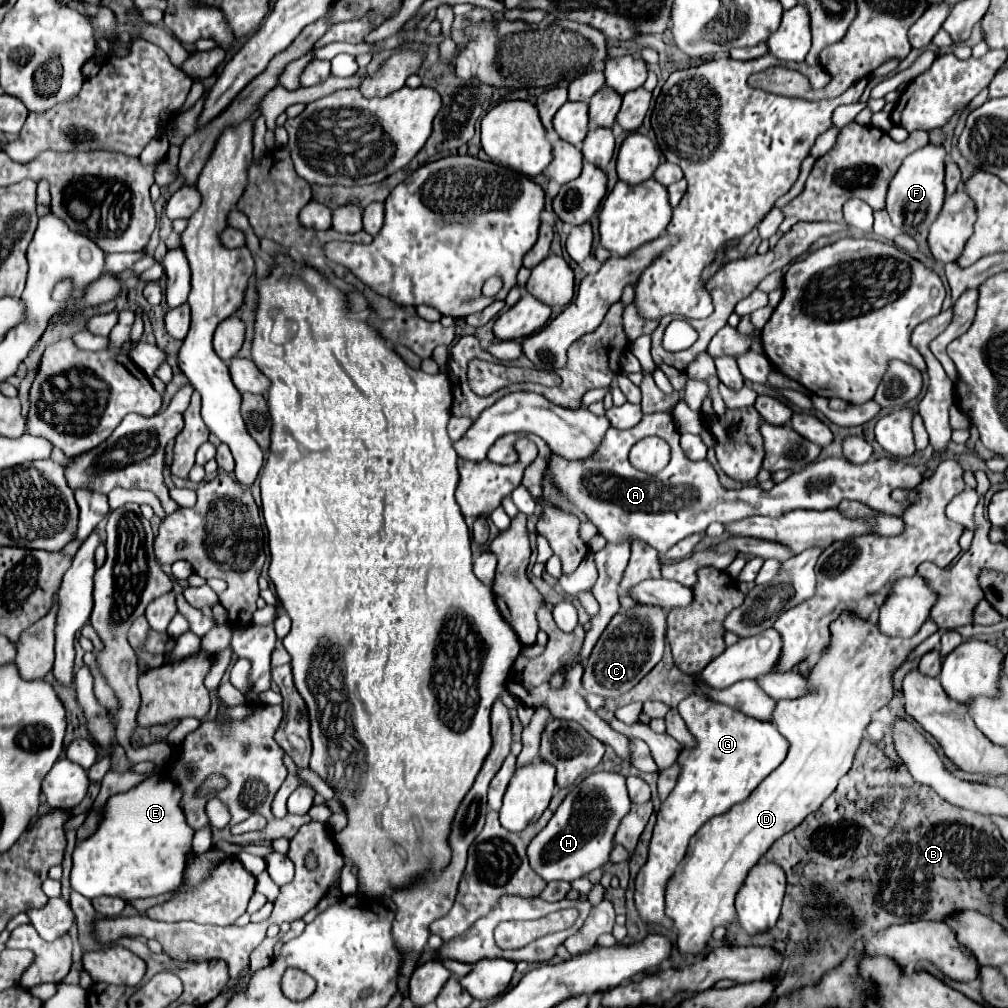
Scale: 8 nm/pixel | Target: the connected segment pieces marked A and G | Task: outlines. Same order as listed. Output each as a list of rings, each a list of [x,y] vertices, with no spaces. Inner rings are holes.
[[[670,412],[648,414],[630,430],[610,428],[594,456],[588,460],[570,462],[552,454],[546,474],[554,478],[554,484],[560,488],[560,492],[590,518],[590,522],[608,542],[642,538],[660,554],[690,534],[704,534],[712,522],[730,524],[748,516],[780,518],[792,510],[822,512],[836,508],[842,500],[856,500],[872,510],[890,516],[902,516],[908,506],[906,502],[896,502],[890,492],[896,488],[914,490],[922,484],[922,480],[934,474],[930,468],[922,470],[892,458],[870,460],[858,466],[846,458],[826,458],[790,474],[784,482],[774,484],[774,488],[768,492],[764,492],[760,486],[726,490],[718,482],[718,474],[714,472],[712,464],[708,460],[694,462],[686,458],[678,440],[680,434]],[[646,436],[664,438],[672,446],[670,464],[658,474],[640,472],[628,460],[630,448]]]
[[[702,694],[688,696],[678,706],[688,730],[698,738],[698,748],[682,750],[678,762],[682,774],[676,788],[662,802],[654,836],[650,842],[648,862],[642,866],[636,878],[636,908],[644,920],[672,928],[672,922],[664,916],[664,888],[674,874],[680,858],[686,854],[690,838],[698,832],[708,818],[724,814],[734,804],[744,802],[752,790],[784,762],[788,754],[788,740],[782,738],[772,722],[750,718],[730,706],[708,700]]]

